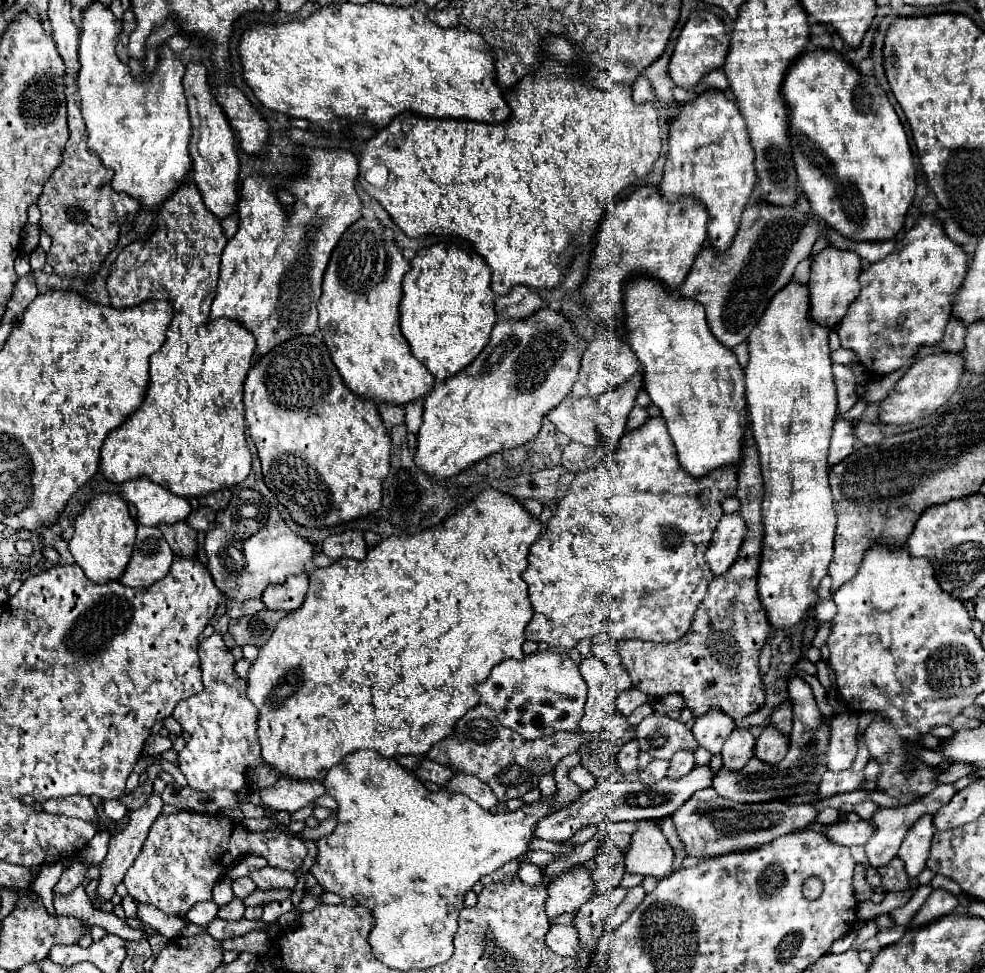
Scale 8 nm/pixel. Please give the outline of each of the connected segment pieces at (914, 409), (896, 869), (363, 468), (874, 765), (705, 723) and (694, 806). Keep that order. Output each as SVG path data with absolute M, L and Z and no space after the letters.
M940 352L914 362L908 368L908 372L898 380L888 398L882 400L880 420L886 424L910 424L922 420L924 416L934 414L958 390L964 372L966 372L966 358L962 354Z
M894 858L888 866L882 866L878 872L882 876L882 888L886 890L906 890L908 888L908 874L900 858Z
M302 334L254 360L244 380L244 406L250 436L262 462L264 482L274 490L280 504L290 510L290 516L298 524L324 528L366 516L380 508L382 480L390 468L392 440L382 418L378 418L376 402L344 386L324 340L314 334Z
M870 758L870 762L868 762L866 768L864 768L864 776L874 782L874 780L878 780L880 772L882 772L882 764L880 764L876 758Z
M714 708L710 714L702 714L702 718L696 718L692 726L692 734L698 742L698 746L710 750L710 754L720 754L724 740L728 738L730 730L734 730L734 720L722 710Z
M712 788L698 790L690 800L678 808L670 820L684 844L686 856L694 858L710 858L722 856L736 850L750 850L760 848L762 844L772 842L778 836L786 836L792 832L806 830L812 822L816 822L818 810L814 806L790 806L782 800L772 802L758 802L758 804L734 804L734 806L720 806L714 808L714 798L720 798Z

